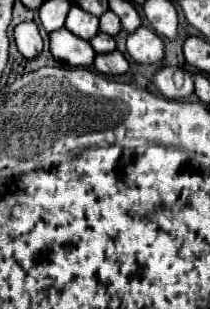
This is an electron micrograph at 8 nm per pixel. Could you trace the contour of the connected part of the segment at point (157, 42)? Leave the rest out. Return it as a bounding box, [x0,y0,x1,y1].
[128,25,164,63]

